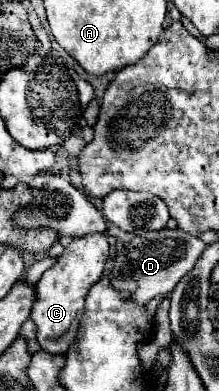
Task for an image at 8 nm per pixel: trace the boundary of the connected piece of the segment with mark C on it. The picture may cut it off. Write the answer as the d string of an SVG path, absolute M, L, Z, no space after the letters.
M88 234L74 238L68 248L64 248L58 262L44 272L36 284L38 298L32 306L32 322L36 324L36 340L42 352L66 354L74 336L78 336L78 324L84 312L84 298L94 282L100 280L104 272L104 262L108 260L108 240L106 234Z

